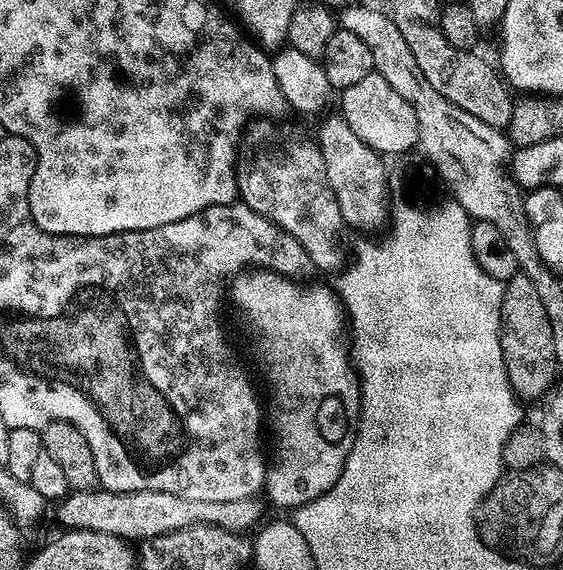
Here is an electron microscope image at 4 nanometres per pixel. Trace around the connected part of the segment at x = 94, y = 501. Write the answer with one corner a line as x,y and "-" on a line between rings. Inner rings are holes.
93,489
72,491
65,495
59,500
58,515
61,528
64,529
97,531
98,533
110,533
119,539
143,541
201,525
220,527
222,530
235,533
248,533
246,532
248,530
251,532
261,522
260,501
256,497
242,501
190,501
186,497
174,497
174,493
158,493
157,491
118,493
117,491

